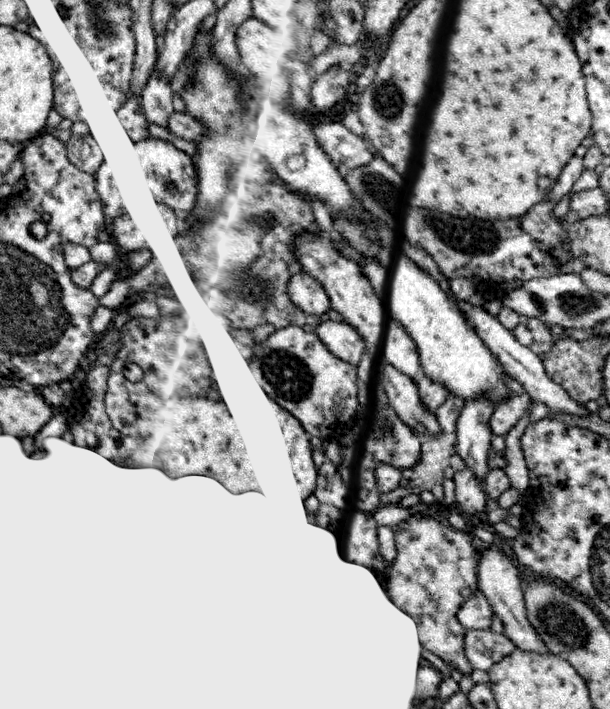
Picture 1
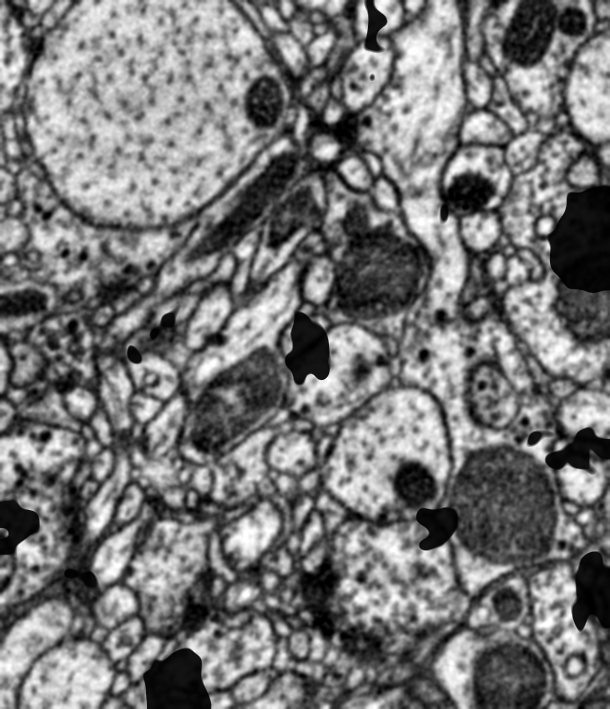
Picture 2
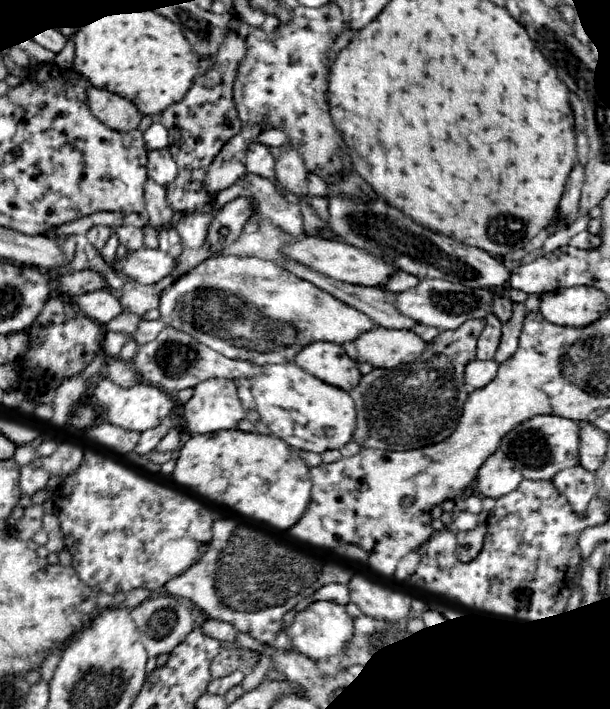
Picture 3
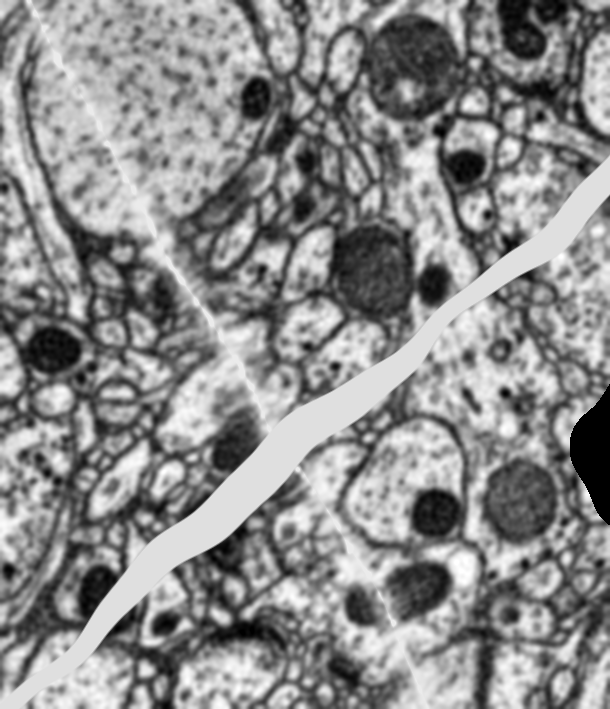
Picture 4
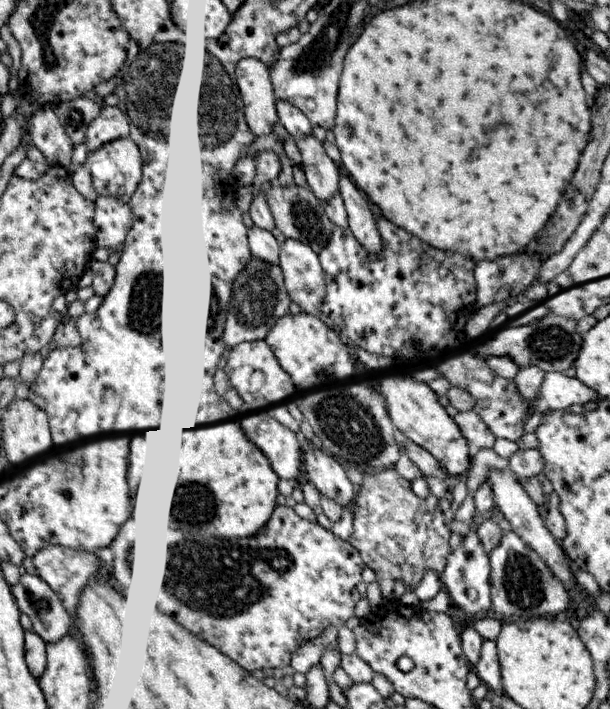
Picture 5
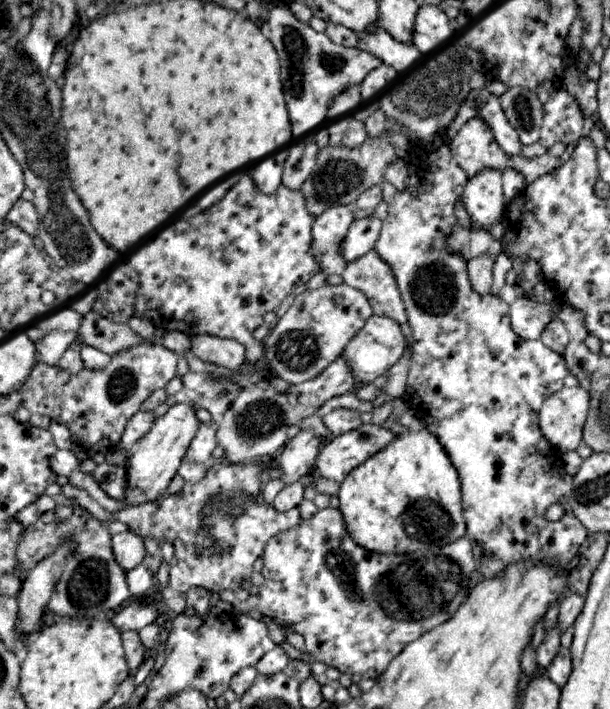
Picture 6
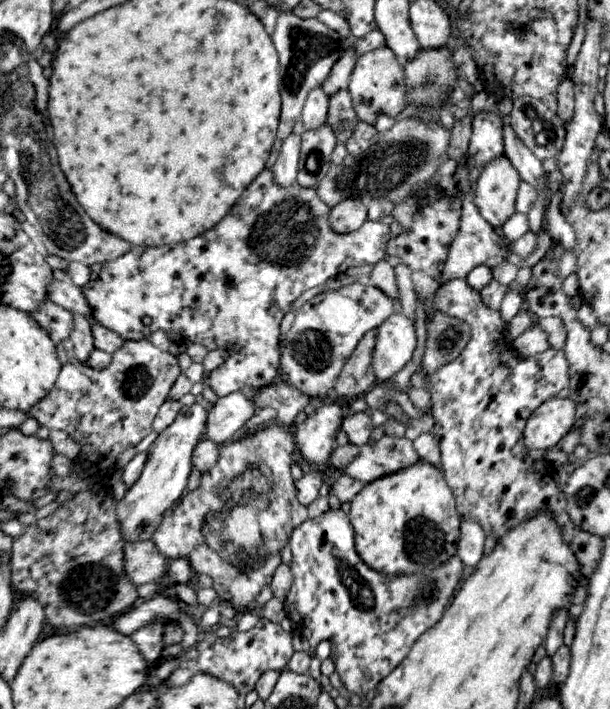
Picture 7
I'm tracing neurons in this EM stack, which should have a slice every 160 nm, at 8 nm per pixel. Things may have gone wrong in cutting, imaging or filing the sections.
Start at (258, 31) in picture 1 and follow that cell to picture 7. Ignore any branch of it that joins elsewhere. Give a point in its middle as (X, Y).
(376, 87)

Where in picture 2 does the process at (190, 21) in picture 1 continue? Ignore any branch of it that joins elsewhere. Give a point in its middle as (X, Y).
(477, 85)

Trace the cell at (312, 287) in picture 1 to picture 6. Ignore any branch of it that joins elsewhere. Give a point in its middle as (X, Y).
(331, 227)

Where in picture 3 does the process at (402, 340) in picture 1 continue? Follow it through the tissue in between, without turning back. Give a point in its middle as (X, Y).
(348, 263)

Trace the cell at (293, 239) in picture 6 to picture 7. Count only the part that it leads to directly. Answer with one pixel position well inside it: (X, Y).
(221, 292)

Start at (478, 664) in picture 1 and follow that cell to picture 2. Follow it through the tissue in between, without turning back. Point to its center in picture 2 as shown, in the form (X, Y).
(123, 641)

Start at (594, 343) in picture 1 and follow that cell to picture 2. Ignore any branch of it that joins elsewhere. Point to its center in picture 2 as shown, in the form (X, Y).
(29, 362)

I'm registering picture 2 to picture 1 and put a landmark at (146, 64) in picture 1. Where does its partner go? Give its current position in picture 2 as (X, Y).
(489, 73)

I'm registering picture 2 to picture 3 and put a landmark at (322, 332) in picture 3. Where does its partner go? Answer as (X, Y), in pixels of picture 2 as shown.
(277, 329)

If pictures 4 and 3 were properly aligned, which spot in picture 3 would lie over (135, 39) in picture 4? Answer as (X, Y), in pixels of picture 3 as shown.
(494, 96)

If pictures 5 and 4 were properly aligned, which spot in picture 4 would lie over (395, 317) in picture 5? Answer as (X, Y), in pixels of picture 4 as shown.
(222, 291)

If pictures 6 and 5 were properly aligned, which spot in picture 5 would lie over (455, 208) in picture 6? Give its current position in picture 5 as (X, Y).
(134, 223)

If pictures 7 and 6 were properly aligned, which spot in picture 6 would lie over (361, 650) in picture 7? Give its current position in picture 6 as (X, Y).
(357, 642)

